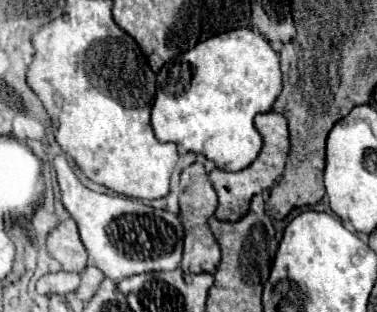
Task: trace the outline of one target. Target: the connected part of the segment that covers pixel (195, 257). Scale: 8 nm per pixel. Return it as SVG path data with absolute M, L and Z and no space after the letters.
M201 162L191 164L181 172L181 194L179 194L179 206L181 206L181 222L185 228L185 250L183 250L183 270L189 272L215 272L221 262L221 248L217 246L217 240L213 232L209 230L207 218L215 214L217 208L217 194L209 182L209 176Z

